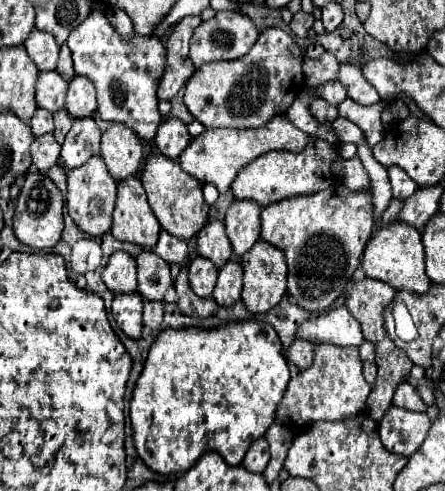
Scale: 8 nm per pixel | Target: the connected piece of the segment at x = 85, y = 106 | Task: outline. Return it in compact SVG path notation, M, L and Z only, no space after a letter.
M75 75L69 83L69 93L67 93L67 105L65 109L73 119L83 119L83 117L93 117L97 111L97 97L95 97L95 87L89 79L83 79L81 75Z

